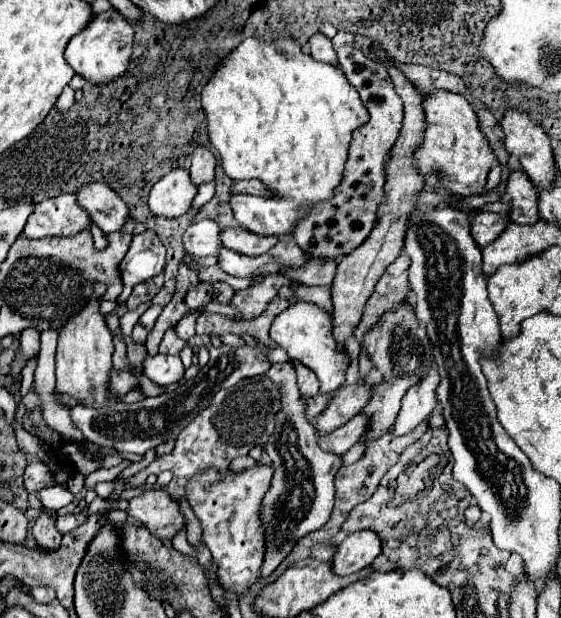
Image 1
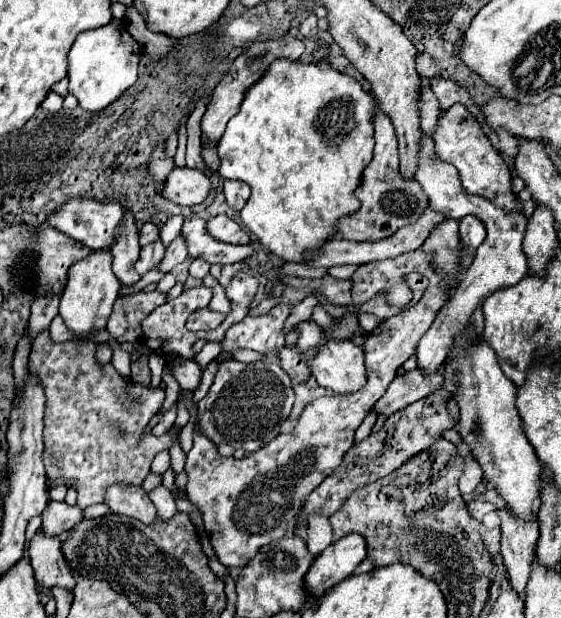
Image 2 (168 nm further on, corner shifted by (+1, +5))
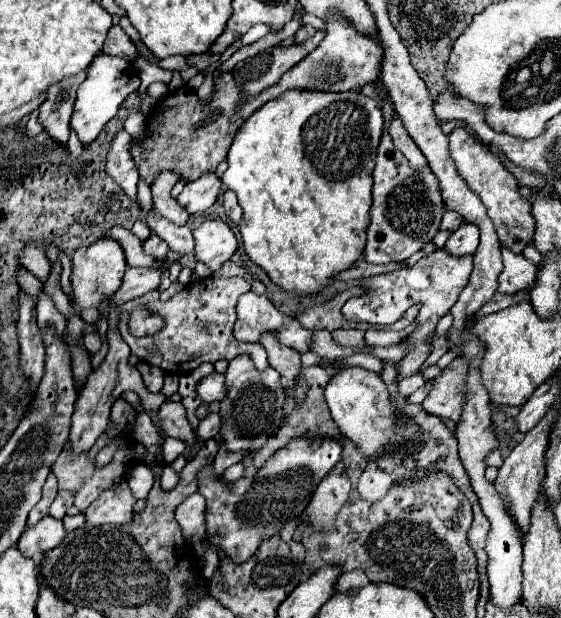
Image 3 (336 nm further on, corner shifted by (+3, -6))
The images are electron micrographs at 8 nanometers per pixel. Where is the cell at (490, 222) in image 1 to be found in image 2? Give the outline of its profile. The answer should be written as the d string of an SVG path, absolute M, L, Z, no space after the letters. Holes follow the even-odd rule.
M467 215L459 221L459 235L461 235L461 241L465 245L479 247L485 239L485 225L475 215Z

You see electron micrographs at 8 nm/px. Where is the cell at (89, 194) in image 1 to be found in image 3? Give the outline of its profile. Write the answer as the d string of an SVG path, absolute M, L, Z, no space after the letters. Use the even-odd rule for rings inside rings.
M109 308L109 352L103 360L103 364L93 370L93 374L89 374L89 380L85 382L85 388L79 394L79 400L75 402L75 414L73 414L73 426L71 426L71 436L69 442L73 444L73 452L87 452L95 440L105 432L105 428L109 426L109 414L111 414L111 406L113 402L125 391L137 392L140 397L141 404L144 410L150 415L151 420L157 428L159 434L165 436L159 426L157 420L157 412L161 404L168 399L164 394L153 394L145 388L143 378L139 374L139 370L135 366L131 366L127 362L131 350L125 344L125 340L121 338L119 330L117 330L117 320L119 320L119 312L117 308Z

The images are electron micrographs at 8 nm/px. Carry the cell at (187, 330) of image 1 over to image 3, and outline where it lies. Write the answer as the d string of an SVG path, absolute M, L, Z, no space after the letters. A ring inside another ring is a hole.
M205 220L193 230L195 238L195 258L205 262L211 270L221 268L223 262L231 258L237 250L237 240L231 228L223 220Z

